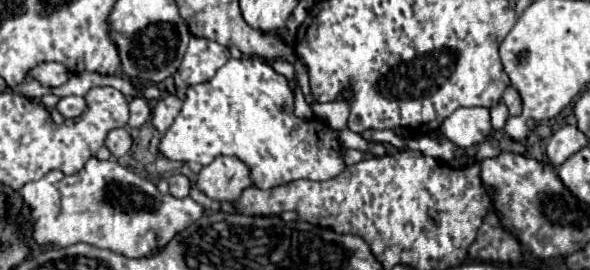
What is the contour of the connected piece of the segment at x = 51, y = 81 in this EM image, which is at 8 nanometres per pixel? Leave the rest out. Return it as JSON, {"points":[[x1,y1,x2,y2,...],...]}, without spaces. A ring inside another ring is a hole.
{"points":[[42,62,38,66,34,66,30,72,28,72,30,78,38,80,40,86,44,88,56,88,56,86,62,86,68,82,68,70,58,64,58,62]]}

